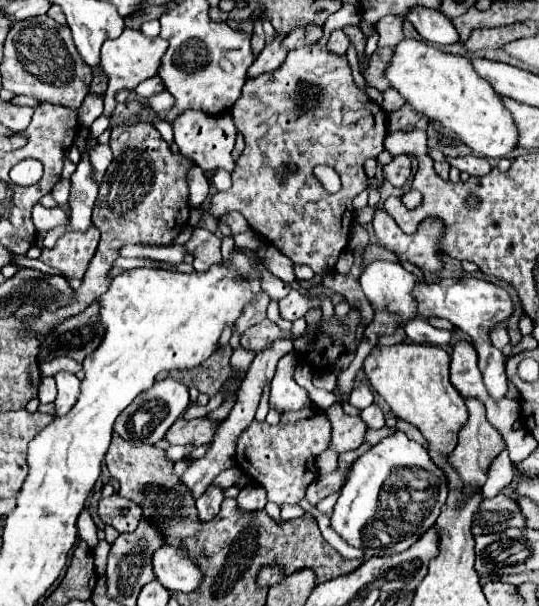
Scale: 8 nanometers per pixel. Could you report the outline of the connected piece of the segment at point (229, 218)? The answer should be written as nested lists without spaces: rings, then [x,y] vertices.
[[[228,213],[228,215],[222,215],[218,221],[224,223],[224,225],[228,225],[230,231],[232,231],[232,235],[238,235],[238,233],[248,231],[248,223],[244,221],[244,217],[240,217],[240,213]]]

